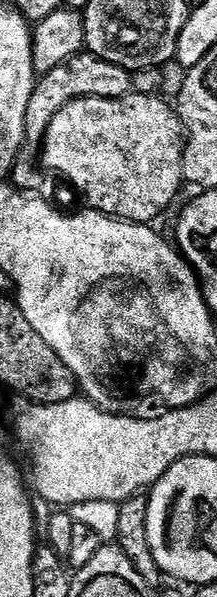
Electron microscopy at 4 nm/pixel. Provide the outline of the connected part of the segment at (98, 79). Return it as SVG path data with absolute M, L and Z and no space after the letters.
M87 50L62 62L62 66L54 66L54 70L43 73L32 87L30 103L26 105L25 141L29 145L43 145L50 122L54 122L54 114L58 114L58 110L62 110L70 102L86 98L122 98L129 95L133 91L132 77L133 73L122 66L114 66L114 62L106 62Z

